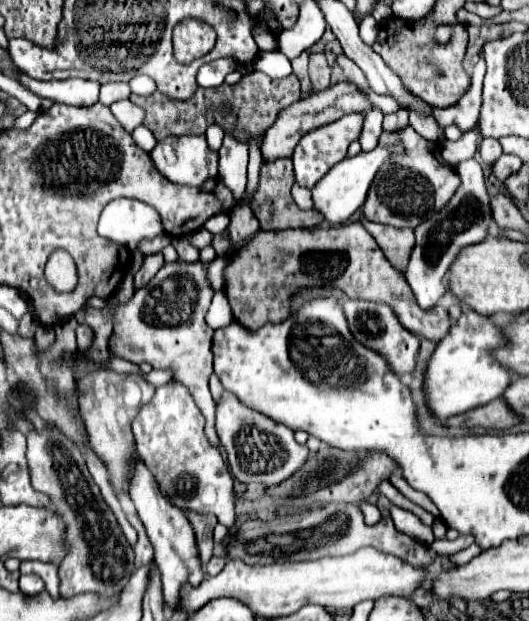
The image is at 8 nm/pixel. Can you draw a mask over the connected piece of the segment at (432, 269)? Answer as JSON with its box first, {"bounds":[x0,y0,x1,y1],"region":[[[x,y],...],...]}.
{"bounds":[405,158,493,308],"region":[[[471,158],[457,166],[457,174],[461,178],[461,184],[455,192],[455,196],[443,206],[439,212],[435,212],[431,218],[423,220],[415,228],[417,244],[411,250],[409,264],[405,268],[405,280],[411,286],[419,306],[431,308],[437,304],[437,300],[445,294],[445,274],[451,266],[451,260],[455,260],[457,252],[469,244],[481,242],[487,238],[487,228],[493,222],[489,192],[485,186],[485,176],[481,164]]]}

